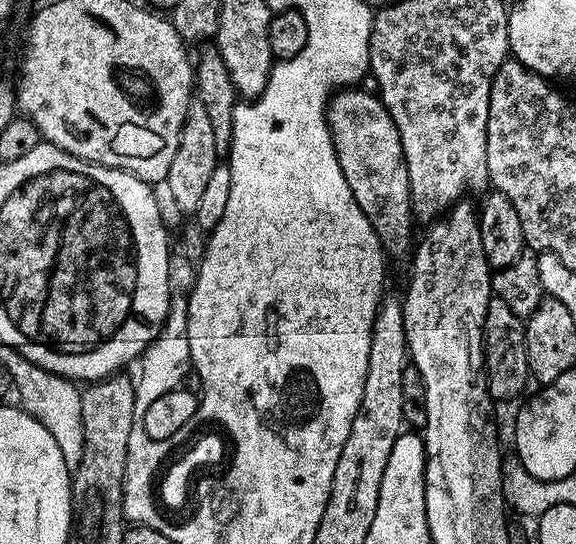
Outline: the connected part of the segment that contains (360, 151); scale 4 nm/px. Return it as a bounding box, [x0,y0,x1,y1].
[326,87,416,258]

